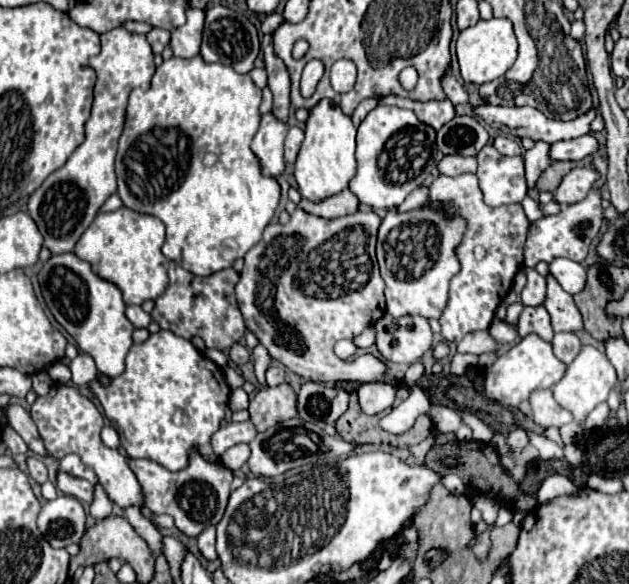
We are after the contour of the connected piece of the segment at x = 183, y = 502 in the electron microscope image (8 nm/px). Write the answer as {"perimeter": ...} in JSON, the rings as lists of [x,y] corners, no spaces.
{"perimeter":[[[195,447],[189,453],[189,463],[181,471],[167,471],[149,459],[131,459],[129,461],[135,477],[139,479],[143,493],[147,495],[147,507],[155,513],[167,513],[175,519],[179,531],[189,537],[197,537],[207,525],[217,525],[227,507],[231,493],[233,471],[223,467],[219,461],[205,459]]]}

